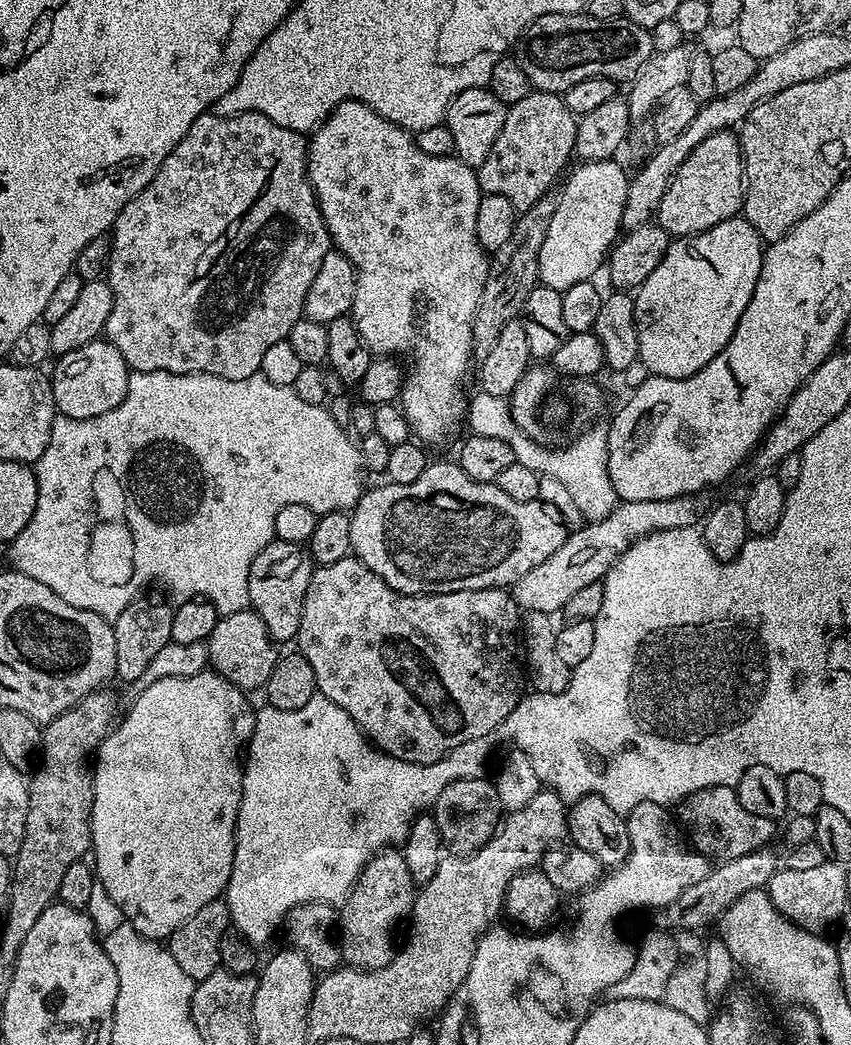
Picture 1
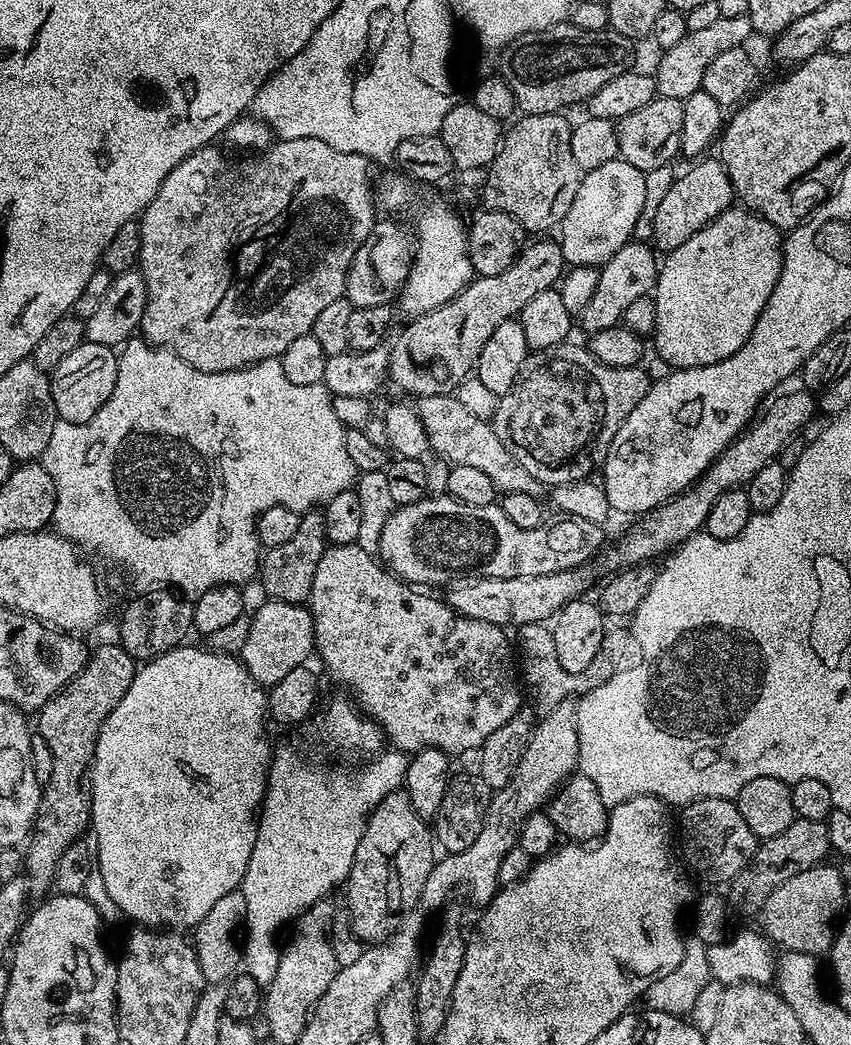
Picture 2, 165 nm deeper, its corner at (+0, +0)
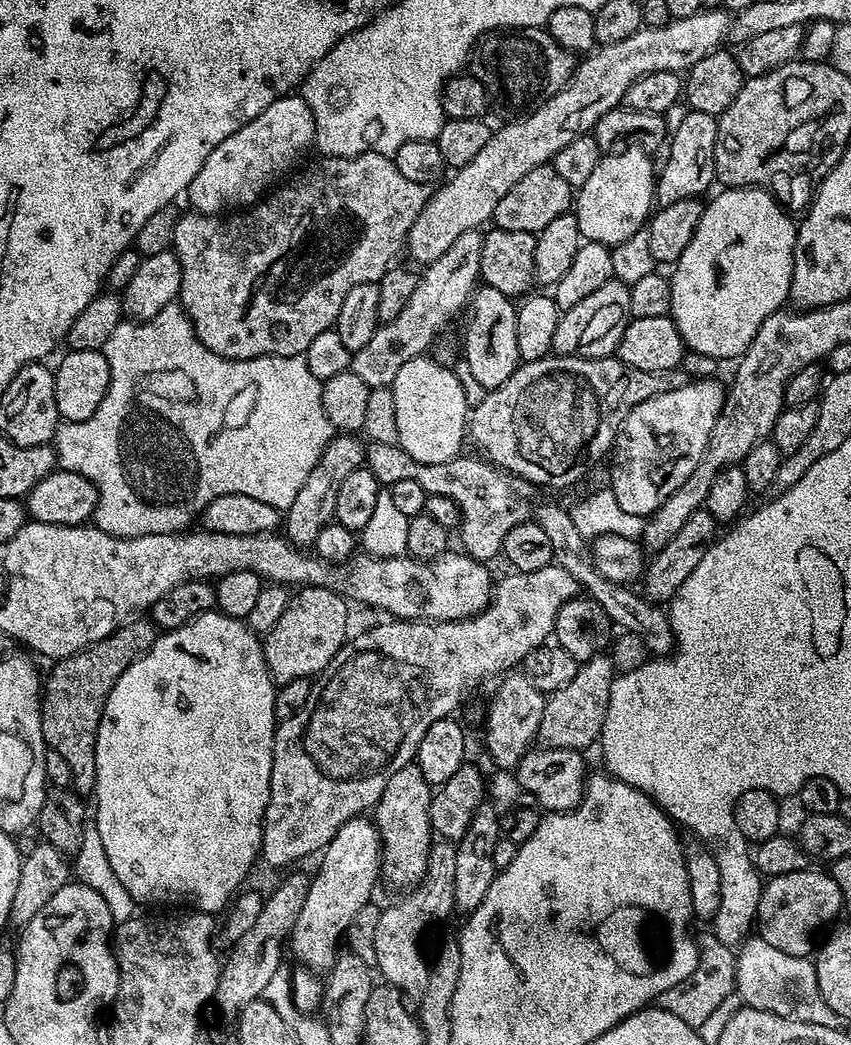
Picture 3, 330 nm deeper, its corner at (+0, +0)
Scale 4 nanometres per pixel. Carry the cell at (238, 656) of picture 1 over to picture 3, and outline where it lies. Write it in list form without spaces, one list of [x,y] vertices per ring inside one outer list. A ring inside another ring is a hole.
[[[301,587],[300,592],[288,601],[288,609],[274,622],[274,626],[263,637],[264,657],[268,672],[277,685],[298,678],[315,678],[338,654],[344,641],[349,639],[348,604],[339,592],[331,588]]]

